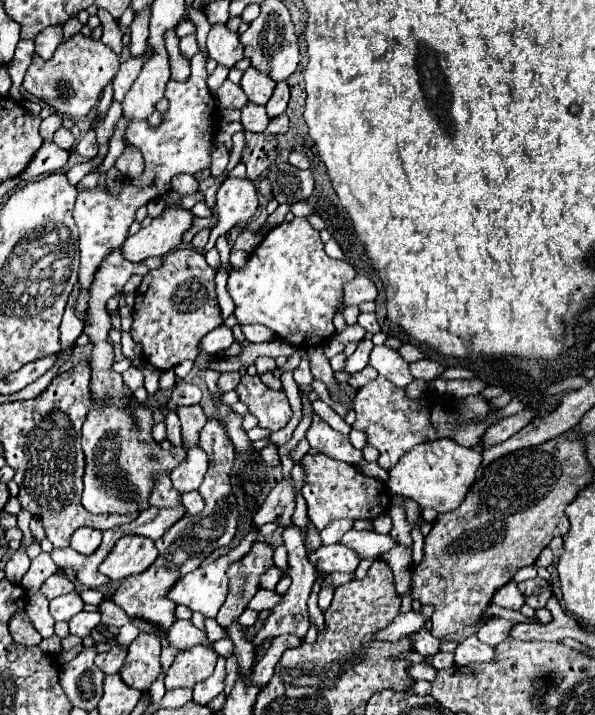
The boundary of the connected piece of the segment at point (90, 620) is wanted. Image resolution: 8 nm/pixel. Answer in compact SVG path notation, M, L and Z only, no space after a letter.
M79 612L69 620L69 632L79 638L85 638L93 628L99 626L99 622L101 622L101 612Z

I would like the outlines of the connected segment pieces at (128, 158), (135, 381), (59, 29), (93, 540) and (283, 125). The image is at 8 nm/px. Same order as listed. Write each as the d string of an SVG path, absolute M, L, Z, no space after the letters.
M127 146L125 152L121 154L121 158L115 162L115 166L121 170L121 174L125 178L137 178L145 170L145 160L143 160L143 156L141 156L139 150Z
M129 368L123 372L123 378L125 378L125 384L129 384L129 388L135 392L141 384L143 384L143 374L139 368Z
M47 26L37 38L35 38L35 52L43 56L43 60L49 60L57 46L63 42L63 26Z
M79 528L71 536L71 548L81 554L93 554L101 544L101 530L95 528Z
M283 114L283 116L271 118L269 126L265 128L265 134L283 134L283 132L287 132L287 128L289 128L289 120L287 120L287 116Z

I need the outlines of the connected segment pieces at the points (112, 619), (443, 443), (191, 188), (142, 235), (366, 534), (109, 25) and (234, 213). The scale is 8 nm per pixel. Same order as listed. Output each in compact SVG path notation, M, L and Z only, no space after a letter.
M111 600L101 602L99 610L103 612L103 622L109 626L123 626L129 620L129 616L121 608L117 608Z
M439 438L429 444L419 444L411 448L391 470L389 470L389 490L391 494L401 494L415 500L421 508L433 508L439 514L455 510L473 480L477 478L477 468L481 464L481 454L459 446L451 438Z
M177 174L173 176L171 180L171 190L187 196L187 194L193 194L197 190L197 180L191 176L191 174Z
M181 206L163 210L163 214L153 218L147 228L141 228L127 238L121 246L123 256L131 262L141 262L149 256L165 256L173 252L181 244L183 234L193 226L193 218L195 214Z
M349 530L341 538L341 544L355 550L359 560L377 560L383 556L383 552L393 550L399 542L391 534L379 534L375 530Z
M99 10L97 16L101 18L101 26L103 26L103 36L101 36L103 44L109 46L117 56L121 56L121 48L123 48L121 36L123 36L123 34L121 34L119 26L115 24L113 16L109 16L109 12L105 12L105 10Z
M227 178L219 192L215 210L219 216L219 224L211 230L208 243L204 250L207 252L215 247L219 236L225 236L235 224L249 222L249 218L255 214L259 202L257 202L257 188L249 180L241 178Z

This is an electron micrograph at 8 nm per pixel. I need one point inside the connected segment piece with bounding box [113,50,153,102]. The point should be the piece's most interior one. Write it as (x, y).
(129, 70)

